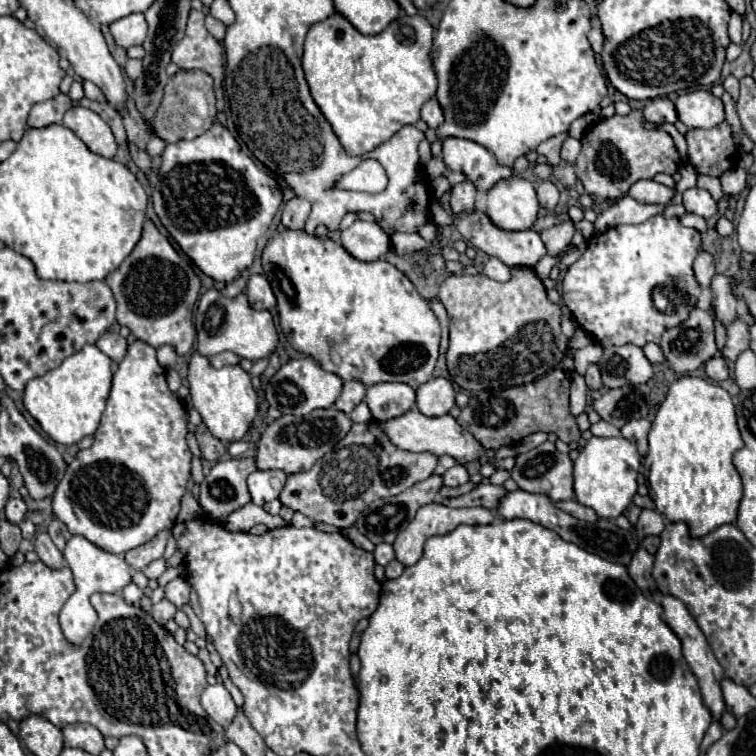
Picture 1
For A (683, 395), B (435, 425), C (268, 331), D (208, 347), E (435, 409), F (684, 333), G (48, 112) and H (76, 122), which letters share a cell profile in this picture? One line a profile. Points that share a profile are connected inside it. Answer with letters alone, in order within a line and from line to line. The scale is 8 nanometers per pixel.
A
B
C D
E
F
G
H

